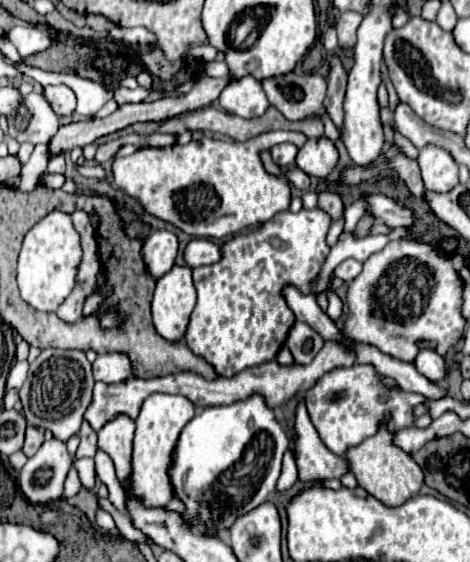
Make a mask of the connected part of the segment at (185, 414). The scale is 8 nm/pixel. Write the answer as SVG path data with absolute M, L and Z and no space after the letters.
M151 394L135 420L135 438L133 438L133 484L131 494L139 496L147 506L167 506L175 498L173 484L169 478L169 468L173 464L175 448L179 434L187 422L195 416L195 404L179 394Z

